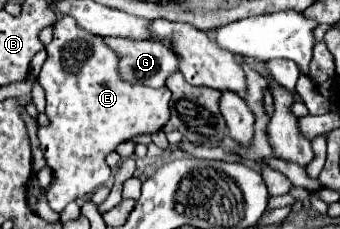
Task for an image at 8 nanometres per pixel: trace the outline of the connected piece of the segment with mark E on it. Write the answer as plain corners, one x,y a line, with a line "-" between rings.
63,16
53,26
53,40
47,44
47,60
39,74
39,84
47,94
45,114
49,118
47,126
37,130
41,150
45,154
47,166
53,170
53,180
47,186
47,200
55,212
61,212
69,202
83,198
97,190
111,178
111,168
107,168
107,154
113,152
121,142
131,140
139,134
155,134
169,120
169,100
171,92
163,88
147,88
139,84
127,84
117,76
117,58
111,48
107,48
97,36
83,32
75,20

